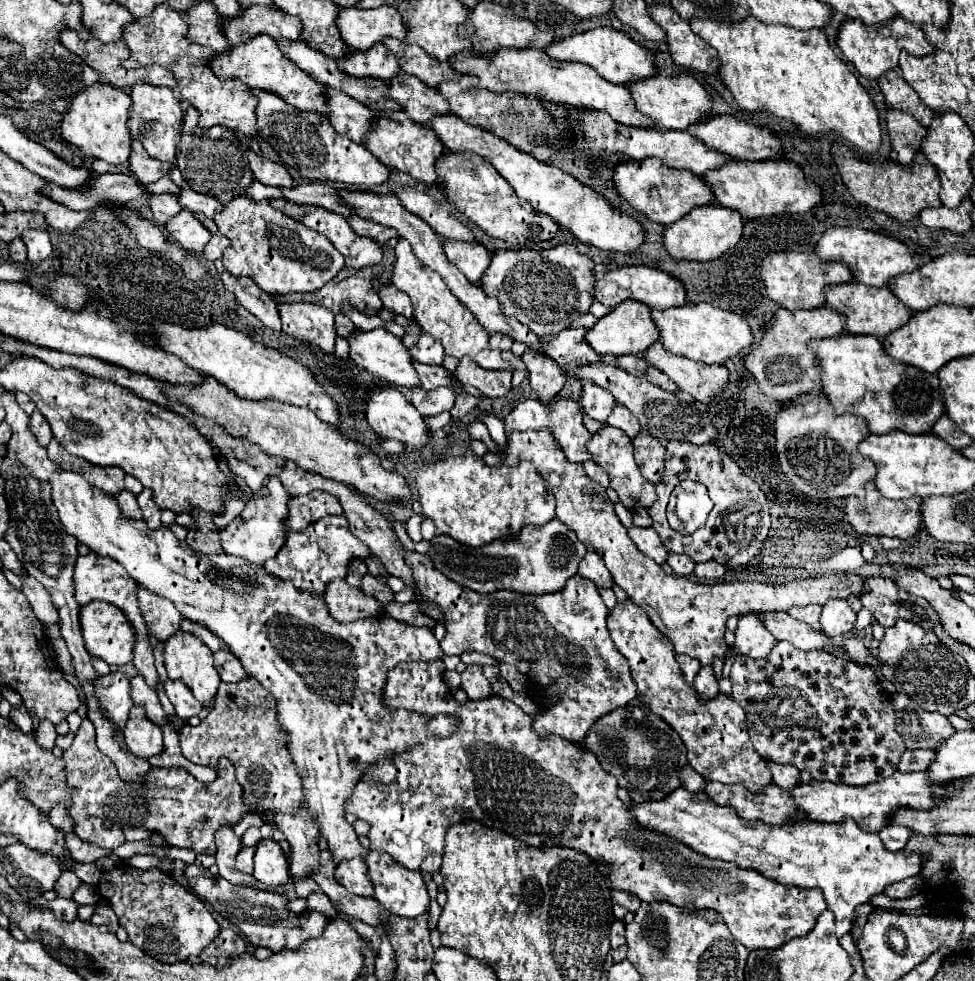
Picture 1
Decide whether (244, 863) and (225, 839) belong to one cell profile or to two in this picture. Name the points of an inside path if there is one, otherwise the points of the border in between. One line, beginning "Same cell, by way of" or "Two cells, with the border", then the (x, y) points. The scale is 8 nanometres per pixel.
Two cells, with the border (242, 846), (237, 854), (235, 866), (237, 870), (253, 875)

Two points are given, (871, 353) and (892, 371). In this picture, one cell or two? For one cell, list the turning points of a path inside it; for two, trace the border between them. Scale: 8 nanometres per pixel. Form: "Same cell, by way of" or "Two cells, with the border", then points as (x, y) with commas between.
Same cell, by way of (883, 361)

